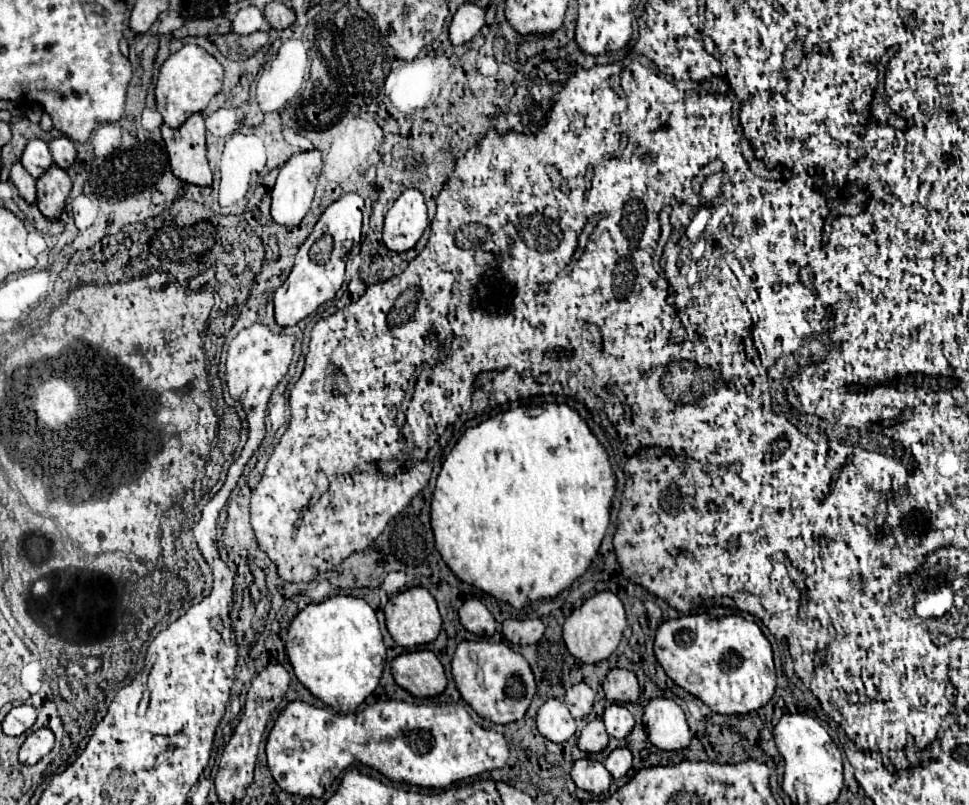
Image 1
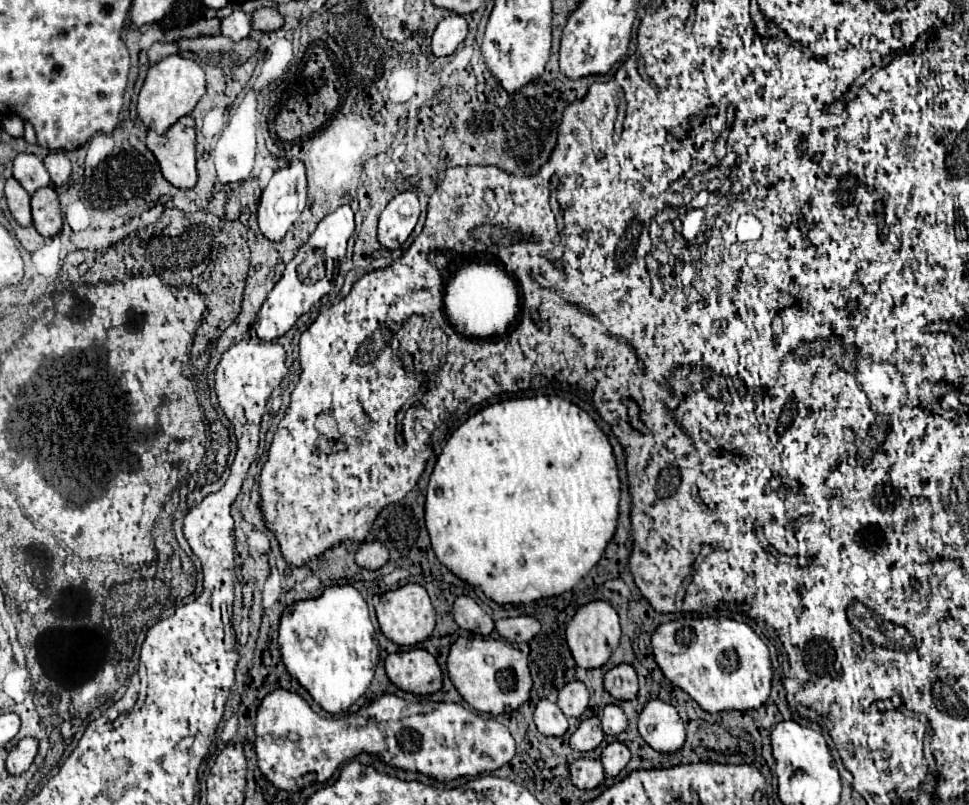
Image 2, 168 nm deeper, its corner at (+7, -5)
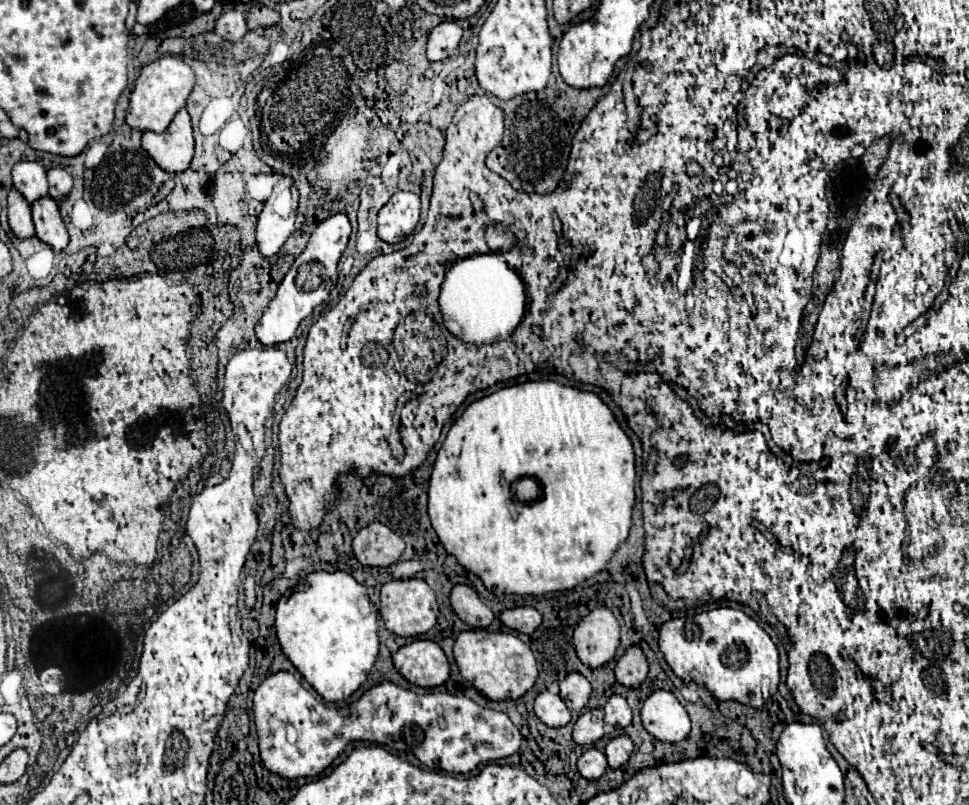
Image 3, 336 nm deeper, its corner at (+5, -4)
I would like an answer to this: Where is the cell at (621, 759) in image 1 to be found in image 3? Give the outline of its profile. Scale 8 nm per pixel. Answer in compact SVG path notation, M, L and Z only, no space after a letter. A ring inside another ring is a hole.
M618 736L618 738L612 738L608 744L606 744L606 758L608 758L608 766L610 768L620 768L628 762L630 754L632 754L632 740L628 736Z

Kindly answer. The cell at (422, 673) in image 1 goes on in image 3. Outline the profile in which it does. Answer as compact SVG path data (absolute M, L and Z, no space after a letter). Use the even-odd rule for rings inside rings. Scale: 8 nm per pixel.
M416 640L392 656L394 668L412 684L434 688L448 680L450 664L442 648L432 640Z

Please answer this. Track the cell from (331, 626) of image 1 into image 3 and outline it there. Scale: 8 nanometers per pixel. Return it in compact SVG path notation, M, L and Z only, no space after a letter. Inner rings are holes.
M314 572L290 596L282 596L276 604L276 634L282 652L326 702L344 702L366 682L380 648L376 622L378 610L370 604L366 588L348 572Z

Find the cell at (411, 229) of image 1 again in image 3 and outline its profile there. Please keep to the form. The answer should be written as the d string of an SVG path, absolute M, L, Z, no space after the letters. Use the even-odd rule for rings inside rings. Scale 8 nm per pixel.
M396 192L378 212L378 236L388 244L410 236L420 218L420 196L414 192Z

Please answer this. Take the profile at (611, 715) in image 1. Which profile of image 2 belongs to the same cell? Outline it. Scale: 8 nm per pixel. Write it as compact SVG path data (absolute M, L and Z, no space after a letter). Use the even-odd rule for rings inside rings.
M606 705L600 713L600 721L602 721L602 731L606 735L618 735L628 727L626 713L618 705Z

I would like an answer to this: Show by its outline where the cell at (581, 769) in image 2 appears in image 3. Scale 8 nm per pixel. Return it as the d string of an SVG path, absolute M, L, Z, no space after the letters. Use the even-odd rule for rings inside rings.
M590 748L578 758L578 772L586 780L598 780L606 772L606 768L608 768L608 762L602 750Z

